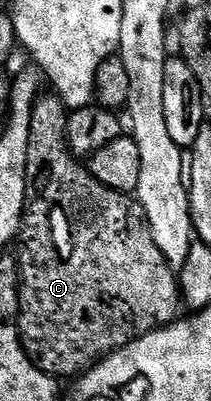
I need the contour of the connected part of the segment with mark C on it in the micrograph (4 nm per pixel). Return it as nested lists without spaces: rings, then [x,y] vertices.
[[[42,93],[34,102],[32,109],[32,125],[28,125],[28,165],[26,166],[26,211],[22,214],[22,229],[20,232],[20,244],[22,252],[17,252],[18,270],[20,272],[20,309],[16,326],[22,341],[22,347],[26,351],[26,356],[31,362],[44,373],[62,377],[71,375],[77,377],[83,371],[90,370],[95,363],[104,355],[111,351],[119,351],[124,345],[128,345],[134,339],[148,334],[149,331],[157,331],[160,327],[167,327],[168,324],[179,318],[178,306],[183,306],[184,300],[180,294],[178,286],[178,276],[172,270],[166,258],[156,249],[152,241],[152,232],[146,223],[146,217],[142,213],[141,207],[129,195],[122,195],[119,191],[113,191],[97,183],[91,177],[89,170],[82,167],[79,160],[70,151],[66,144],[66,130],[68,129],[68,108],[66,102],[57,93]]]

